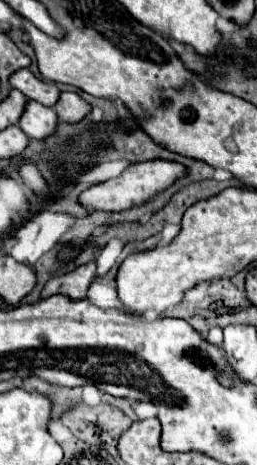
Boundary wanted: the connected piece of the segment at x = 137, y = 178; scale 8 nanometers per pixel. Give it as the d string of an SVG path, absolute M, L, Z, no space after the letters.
M152 159L152 161L136 163L136 165L130 165L126 171L122 171L118 177L108 179L108 181L98 183L98 185L92 185L86 191L82 191L80 203L86 205L90 213L98 211L98 209L102 209L102 211L124 211L130 207L138 207L144 201L150 201L152 197L156 197L158 193L162 193L164 189L174 185L184 175L186 175L186 167L178 161Z

